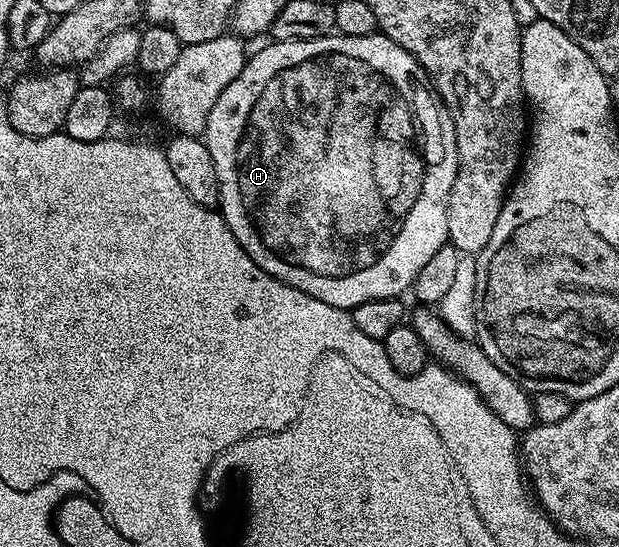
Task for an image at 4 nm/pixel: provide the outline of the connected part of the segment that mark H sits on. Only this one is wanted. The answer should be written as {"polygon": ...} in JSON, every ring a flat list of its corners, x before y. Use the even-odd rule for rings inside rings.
{"polygon":[[332,32,326,38,314,38,313,40,301,40,300,42,272,41,270,45,261,47,256,54,254,51,248,57,247,62,243,65,243,70,237,76,237,80,233,80,233,84,229,84,229,88,225,88,225,92,221,92,221,96,217,96,217,104,213,104,213,112,209,112,205,141,209,148,209,156,213,156,213,168,217,168,217,180,219,181,218,209,222,213,224,222,233,232,233,236,237,236,241,248,245,248,248,256,262,270,269,272,279,282,289,284,325,304,333,304,333,308,341,308,350,312,355,309,357,304,365,304,369,300,385,300,386,298,397,298,406,295,411,289,413,280,417,280,417,272,421,272,424,264,437,253,437,248,448,245,449,242,447,236,447,201,449,200,449,192,453,188,453,180,457,176,457,144,455,143,453,120,451,114,447,111,447,105,435,93,419,61,409,52,405,52,405,48,401,48,401,44,389,40,381,32,369,36,345,36,338,32]]}

